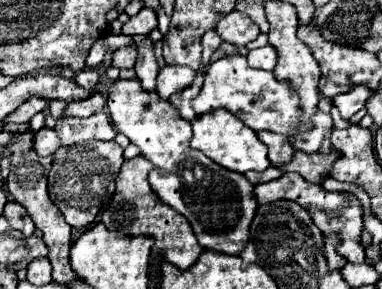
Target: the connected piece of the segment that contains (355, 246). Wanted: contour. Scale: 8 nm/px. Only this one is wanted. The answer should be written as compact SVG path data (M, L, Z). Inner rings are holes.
M286 172L286 174L282 174L280 178L276 178L272 182L256 184L254 194L256 194L258 204L260 202L274 202L274 200L280 200L280 198L288 198L288 200L298 202L300 206L304 206L310 212L314 224L322 230L322 234L336 236L336 240L338 240L336 252L340 256L344 256L348 262L366 262L364 248L360 246L362 202L352 192L330 192L322 184L314 184L314 182L304 180L298 172Z

